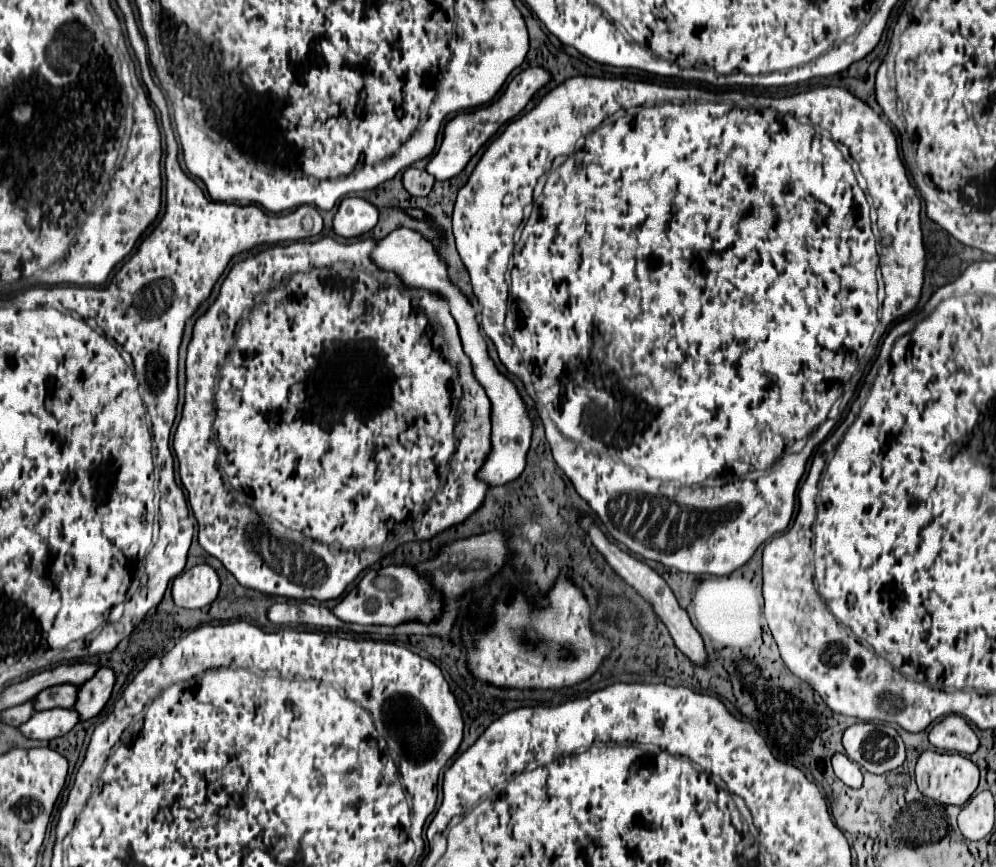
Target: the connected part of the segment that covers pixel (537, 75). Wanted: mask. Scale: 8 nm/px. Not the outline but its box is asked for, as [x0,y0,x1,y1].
[427,68,549,180]

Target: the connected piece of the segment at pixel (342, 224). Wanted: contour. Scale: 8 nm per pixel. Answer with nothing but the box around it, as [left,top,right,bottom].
[333,198,379,238]

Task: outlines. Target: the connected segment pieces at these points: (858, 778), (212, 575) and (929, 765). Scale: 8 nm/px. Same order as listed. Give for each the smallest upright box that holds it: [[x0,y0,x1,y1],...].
[[831,754,863,788],[173,564,219,608],[915,750,979,806]]

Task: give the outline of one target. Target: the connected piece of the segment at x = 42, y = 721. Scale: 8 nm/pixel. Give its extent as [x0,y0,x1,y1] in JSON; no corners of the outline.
[19,708,79,740]

